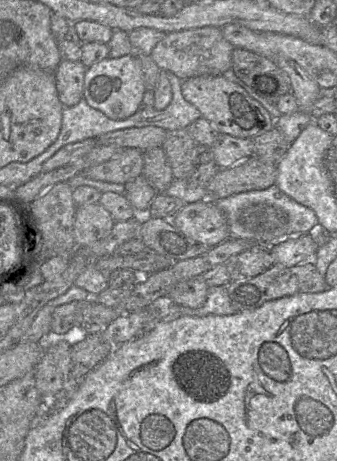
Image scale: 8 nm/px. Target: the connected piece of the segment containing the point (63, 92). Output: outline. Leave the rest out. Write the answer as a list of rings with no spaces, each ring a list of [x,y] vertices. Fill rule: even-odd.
[[[61,60],[54,71],[58,97],[64,107],[76,105],[83,97],[86,69],[80,60]]]

